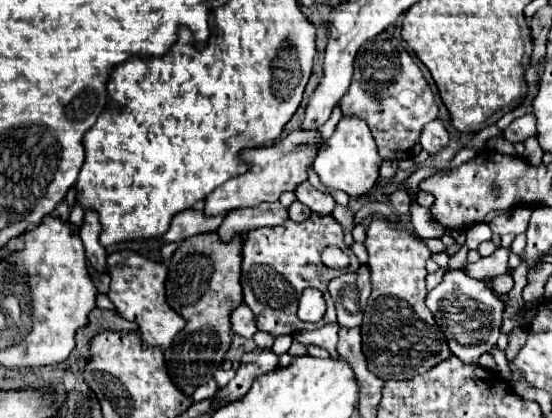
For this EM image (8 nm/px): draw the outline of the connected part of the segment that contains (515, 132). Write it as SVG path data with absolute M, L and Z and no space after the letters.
M526 113L524 117L518 117L510 123L510 127L504 131L504 139L510 143L524 143L530 137L536 137L536 117L532 113Z

